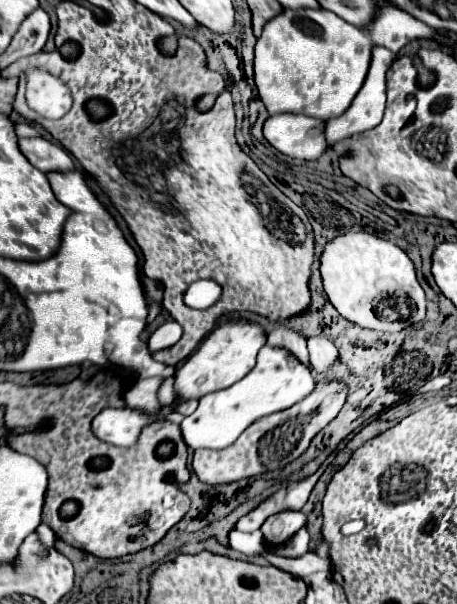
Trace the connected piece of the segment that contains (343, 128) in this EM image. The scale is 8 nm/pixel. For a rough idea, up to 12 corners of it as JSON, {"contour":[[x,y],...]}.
{"contour":[[376,48],[368,78],[352,106],[326,122],[326,140],[380,124],[386,72],[396,54]]}

